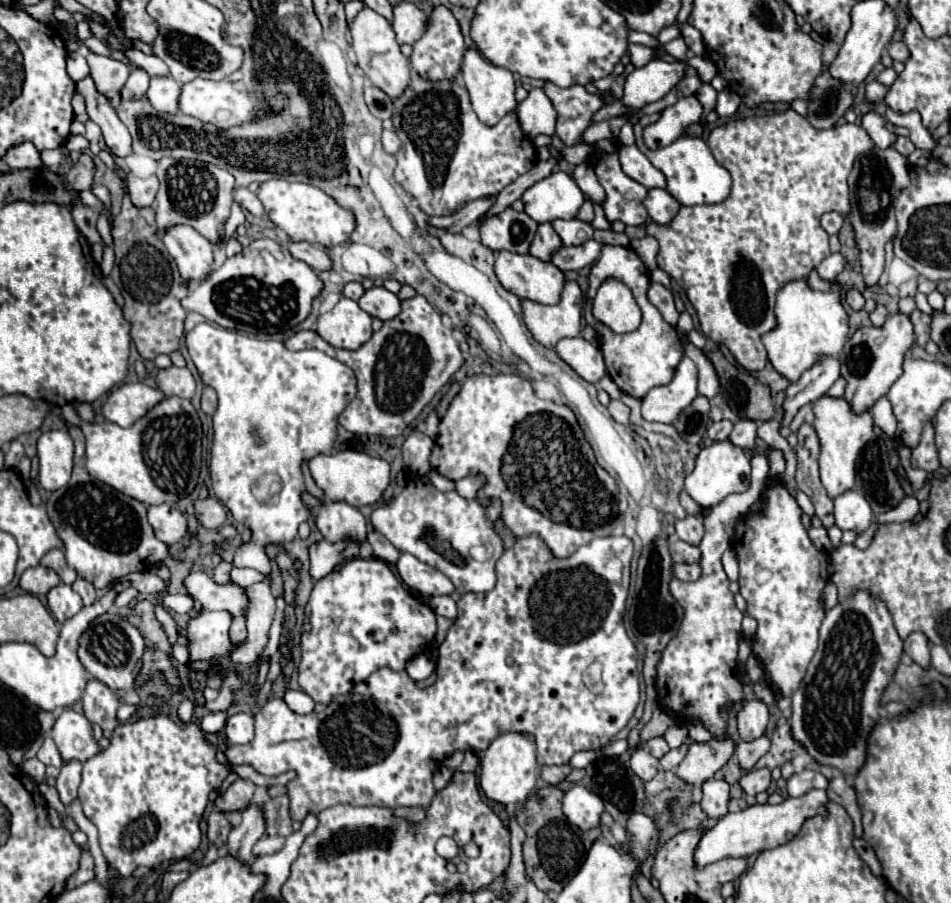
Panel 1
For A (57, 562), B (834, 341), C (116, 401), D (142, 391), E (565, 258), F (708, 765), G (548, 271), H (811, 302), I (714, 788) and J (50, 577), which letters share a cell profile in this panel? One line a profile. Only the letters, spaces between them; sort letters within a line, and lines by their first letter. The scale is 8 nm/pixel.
A
B H
C D
E
F
G
I
J

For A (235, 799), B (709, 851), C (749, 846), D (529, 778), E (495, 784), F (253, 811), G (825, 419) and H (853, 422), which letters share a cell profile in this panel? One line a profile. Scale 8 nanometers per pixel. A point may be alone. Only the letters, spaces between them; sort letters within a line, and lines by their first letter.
A
B C
D E
F
G H

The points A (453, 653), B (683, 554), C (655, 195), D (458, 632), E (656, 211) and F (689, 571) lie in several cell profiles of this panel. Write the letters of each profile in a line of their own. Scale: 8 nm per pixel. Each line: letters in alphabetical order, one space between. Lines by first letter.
A D
B
C E
F

